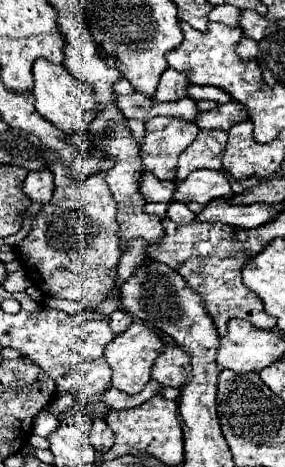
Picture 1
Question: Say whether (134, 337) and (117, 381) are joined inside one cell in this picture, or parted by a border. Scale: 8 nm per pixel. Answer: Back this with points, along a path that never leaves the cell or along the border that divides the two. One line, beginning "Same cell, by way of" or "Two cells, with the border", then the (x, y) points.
Same cell, by way of (127, 359)

